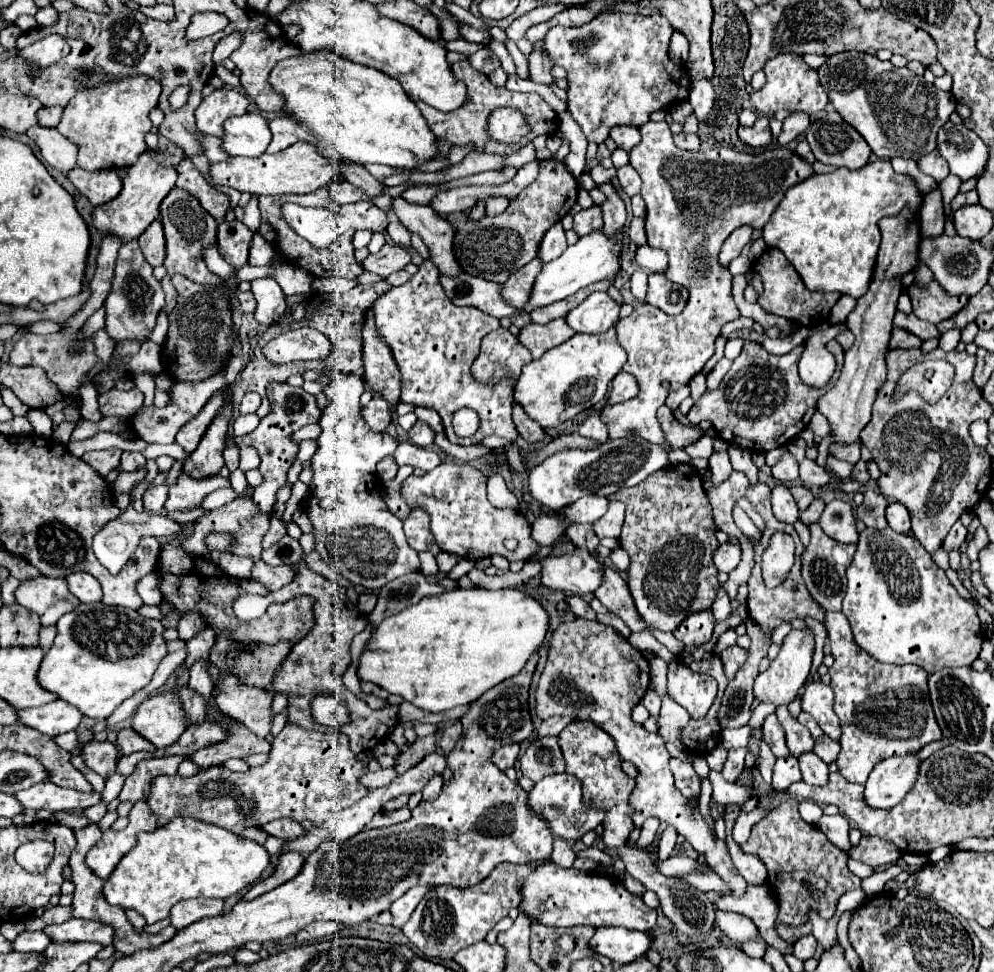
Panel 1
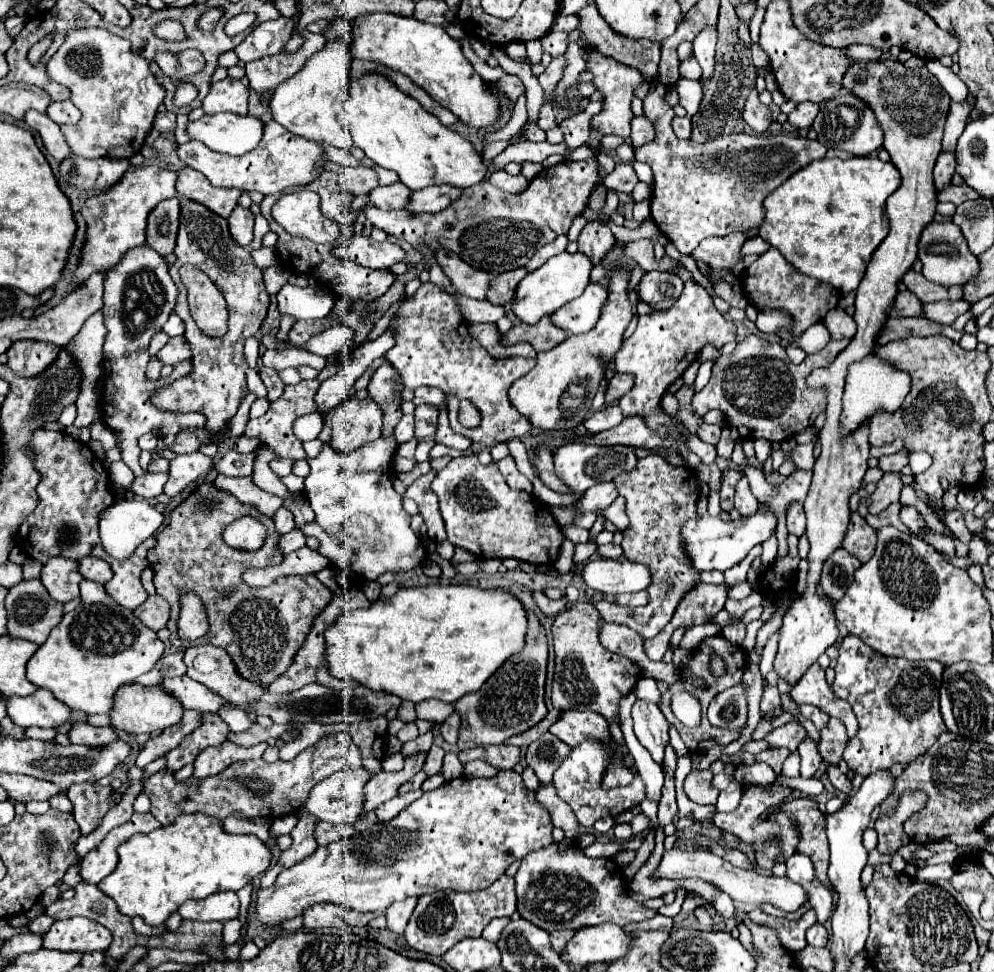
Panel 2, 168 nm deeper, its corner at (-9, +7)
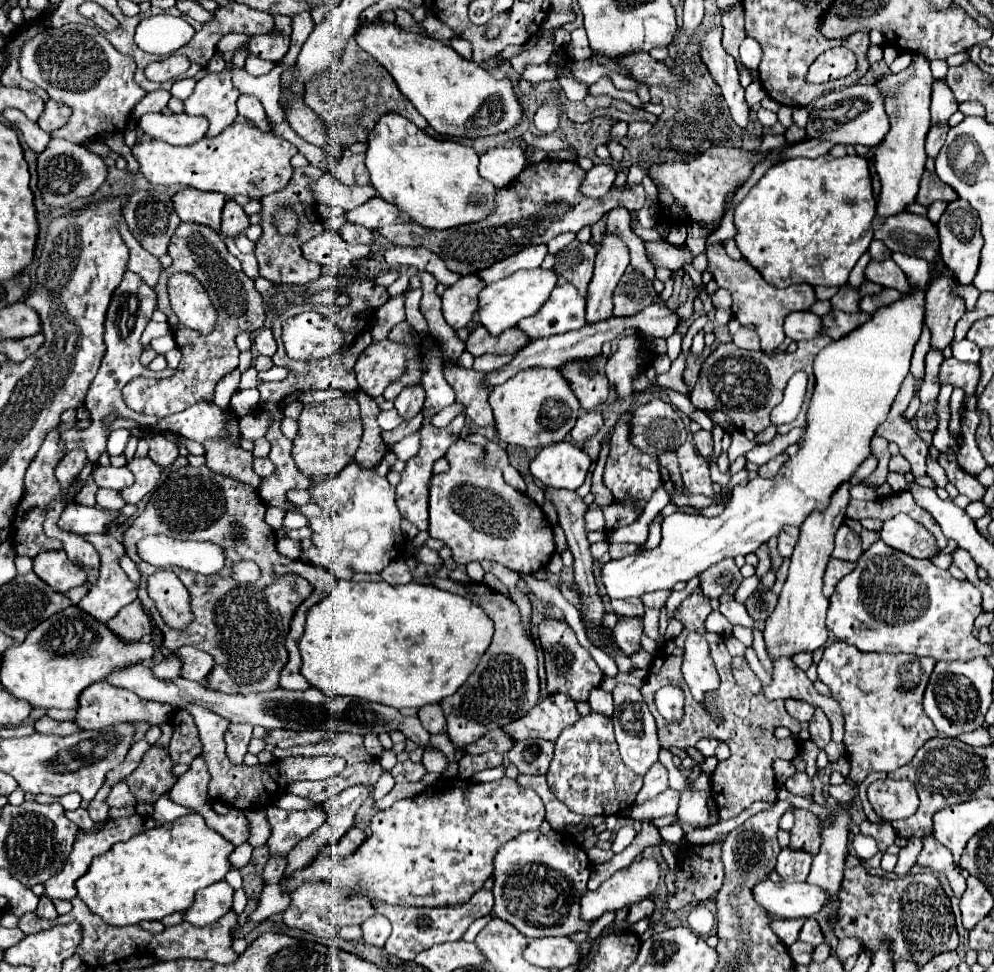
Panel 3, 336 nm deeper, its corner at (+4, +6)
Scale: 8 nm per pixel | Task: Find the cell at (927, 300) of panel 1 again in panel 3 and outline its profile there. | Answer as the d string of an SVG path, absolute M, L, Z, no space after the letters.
M884 260L884 262L870 262L866 268L866 280L882 284L884 288L894 288L900 290L902 294L910 294L916 290L912 284L908 284L908 276L894 264L894 260Z

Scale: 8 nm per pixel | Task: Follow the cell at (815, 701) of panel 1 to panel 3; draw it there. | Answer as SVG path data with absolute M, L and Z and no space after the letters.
M780 658L774 662L774 676L772 684L762 690L768 700L804 700L812 704L814 708L820 708L830 724L832 724L832 740L836 744L842 744L844 736L844 716L838 706L838 702L830 696L822 696L816 692L812 682L808 680L806 672L800 670L790 658Z

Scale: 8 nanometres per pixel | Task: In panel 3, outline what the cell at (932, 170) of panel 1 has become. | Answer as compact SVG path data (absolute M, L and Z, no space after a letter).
M934 80L932 84L932 108L930 110L932 110L932 124L948 124L950 116L958 110L958 102L954 94L940 80Z

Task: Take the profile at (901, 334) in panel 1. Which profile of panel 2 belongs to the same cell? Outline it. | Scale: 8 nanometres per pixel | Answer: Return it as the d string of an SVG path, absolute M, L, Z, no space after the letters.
M887 317L885 325L881 327L877 339L875 339L875 345L881 347L881 345L887 345L889 341L893 339L903 339L907 335L935 335L935 333L943 333L945 337L953 339L953 341L959 341L965 333L977 333L977 327L975 327L975 319L967 321L967 325L957 331L953 327L941 327L937 323L931 323L927 319L917 319L917 317Z

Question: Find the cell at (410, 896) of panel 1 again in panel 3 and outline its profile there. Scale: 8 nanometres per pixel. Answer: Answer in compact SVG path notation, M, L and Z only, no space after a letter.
M374 914L362 924L362 930L364 930L364 942L384 946L390 936L390 920L386 920L386 916L382 914Z

